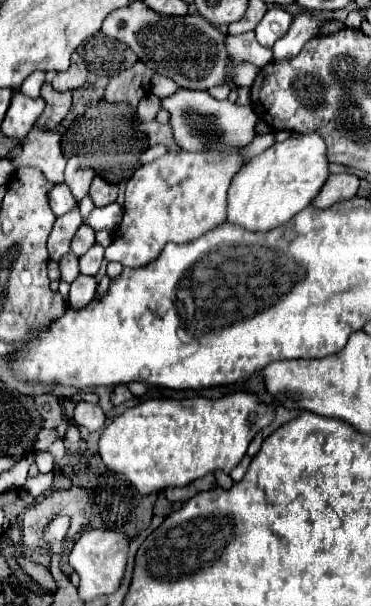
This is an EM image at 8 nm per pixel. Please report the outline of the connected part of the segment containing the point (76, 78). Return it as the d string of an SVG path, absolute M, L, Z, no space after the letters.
M73 54L69 70L55 74L55 78L53 78L51 84L57 90L75 90L75 88L79 88L79 86L85 84L85 78L87 78L87 68L85 68L81 56Z

